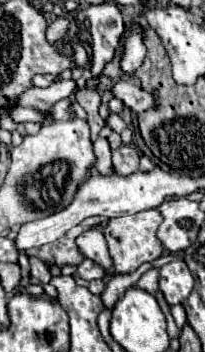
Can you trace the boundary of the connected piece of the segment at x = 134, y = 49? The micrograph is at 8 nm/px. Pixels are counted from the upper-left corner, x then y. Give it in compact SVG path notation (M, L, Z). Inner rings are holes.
M133 29L131 33L127 33L127 43L123 47L123 59L121 59L121 69L127 75L131 75L135 71L135 67L139 67L143 63L145 45L143 45L141 37L143 35L139 29Z

